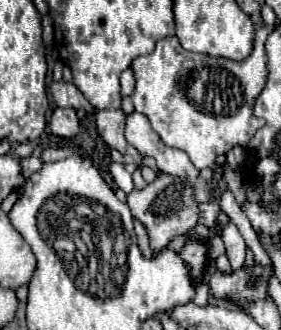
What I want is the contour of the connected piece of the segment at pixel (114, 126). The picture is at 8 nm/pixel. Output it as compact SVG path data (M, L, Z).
M100 109L100 111L96 111L96 127L98 127L100 137L124 155L126 163L140 165L140 153L124 137L126 115L122 109Z

